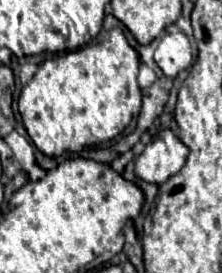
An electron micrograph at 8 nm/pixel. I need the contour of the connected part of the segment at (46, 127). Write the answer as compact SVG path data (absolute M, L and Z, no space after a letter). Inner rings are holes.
M112 28L106 40L92 42L56 60L44 60L18 98L18 112L34 146L44 156L58 158L70 152L70 138L84 148L94 148L124 134L142 108L142 92L136 82L138 66L136 50L118 28Z

